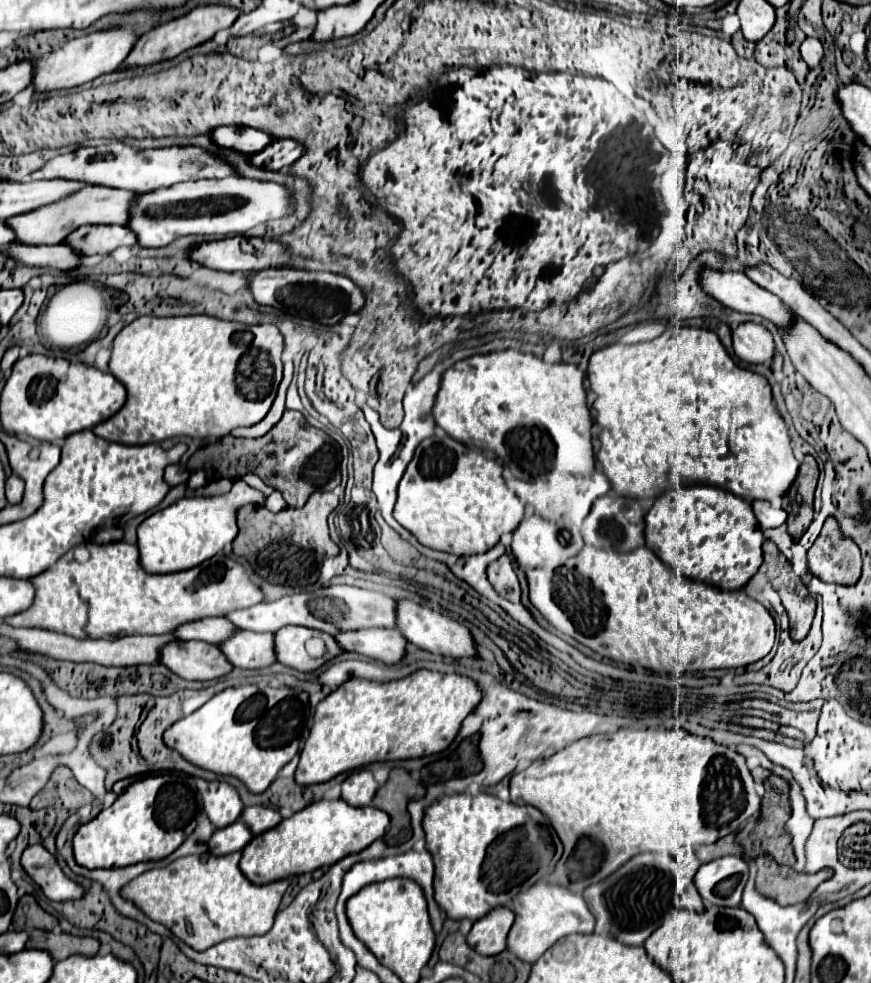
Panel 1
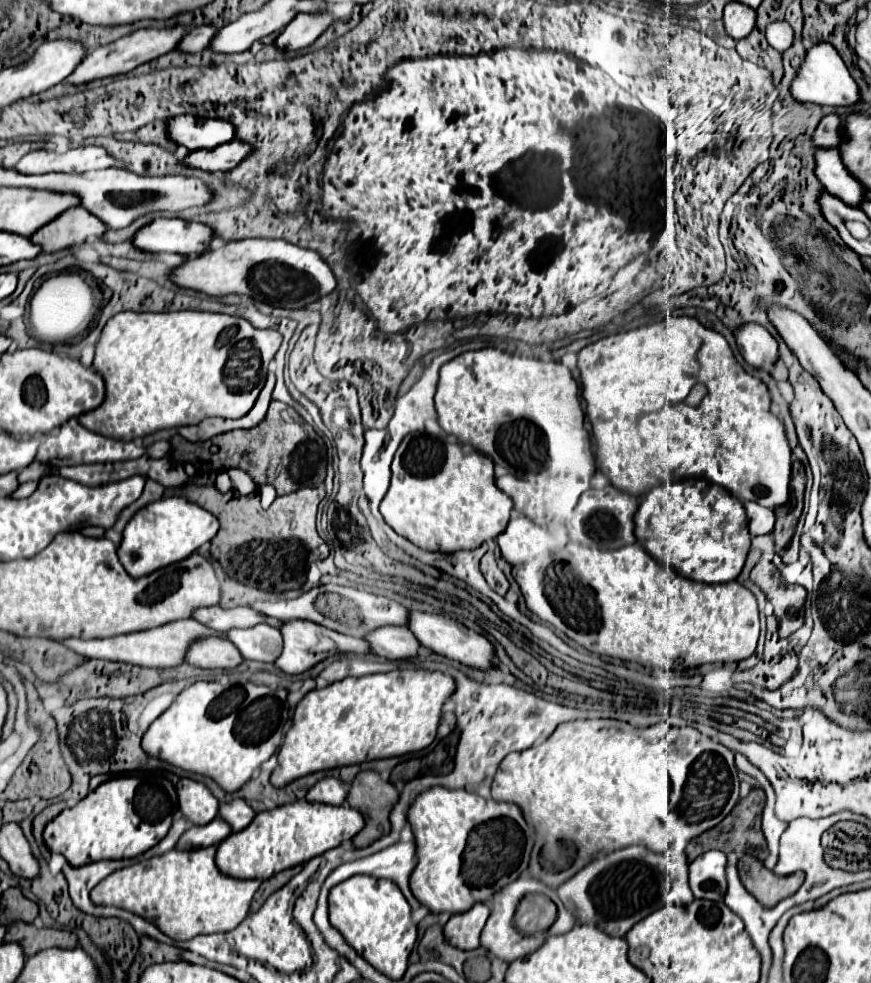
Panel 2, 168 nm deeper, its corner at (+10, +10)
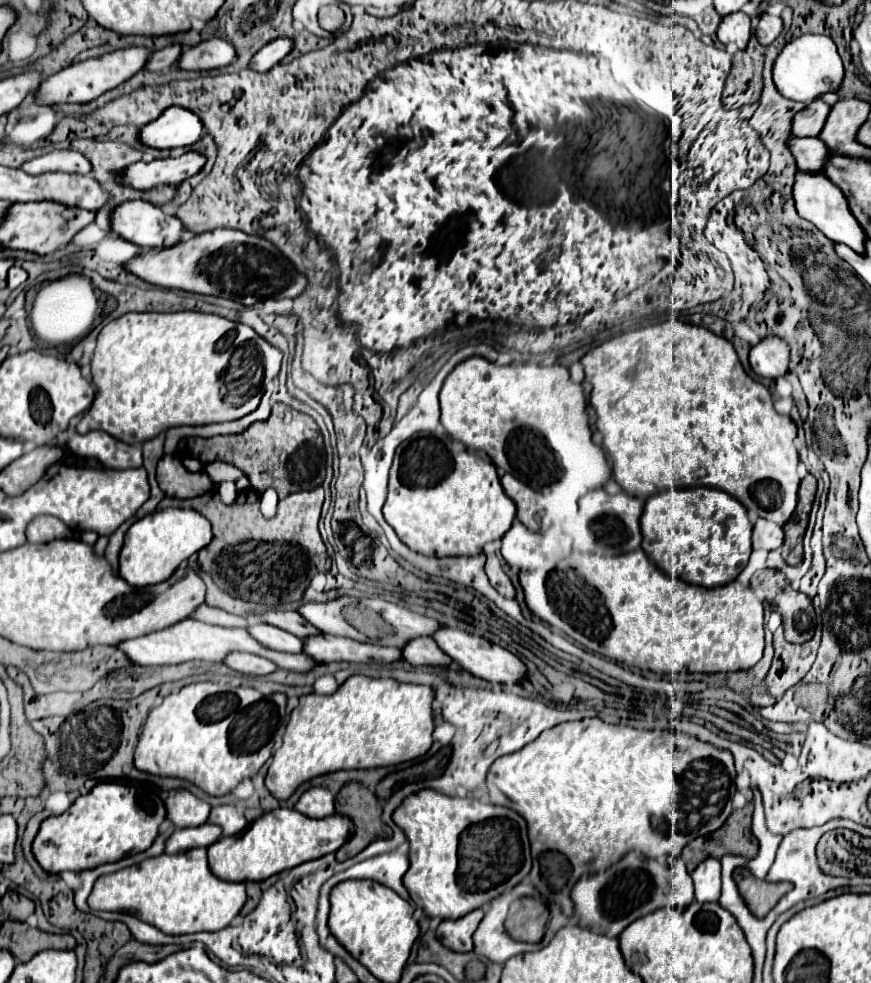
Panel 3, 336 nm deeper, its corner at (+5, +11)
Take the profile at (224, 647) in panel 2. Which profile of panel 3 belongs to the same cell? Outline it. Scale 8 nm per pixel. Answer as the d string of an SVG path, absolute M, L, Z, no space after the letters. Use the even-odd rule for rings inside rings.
M230 653L230 657L224 659L224 663L244 675L268 675L274 673L278 667L264 657L256 657L252 653Z

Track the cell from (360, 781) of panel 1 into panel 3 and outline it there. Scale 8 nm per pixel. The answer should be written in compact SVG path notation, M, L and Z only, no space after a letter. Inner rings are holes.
M312 787L308 789L298 803L294 805L294 809L302 815L308 815L312 819L324 819L334 815L334 795L328 789L322 787Z

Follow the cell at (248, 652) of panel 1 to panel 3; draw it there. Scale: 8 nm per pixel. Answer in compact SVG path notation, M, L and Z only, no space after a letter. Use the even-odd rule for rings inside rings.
M260 623L260 625L254 625L254 627L248 627L250 635L256 637L262 645L274 649L274 651L284 651L284 653L302 653L304 649L304 643L300 637L284 631L284 629L278 629L274 625L268 625L268 623Z

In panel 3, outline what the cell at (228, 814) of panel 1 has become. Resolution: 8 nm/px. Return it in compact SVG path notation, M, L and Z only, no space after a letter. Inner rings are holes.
M168 791L162 793L162 801L166 805L166 817L174 827L196 827L208 821L210 805L194 797L190 791Z

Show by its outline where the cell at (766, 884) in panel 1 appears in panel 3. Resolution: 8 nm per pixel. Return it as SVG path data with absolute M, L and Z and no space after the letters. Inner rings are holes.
M738 867L732 877L744 903L758 919L762 919L792 889L790 883L768 883L764 879L758 881L756 877L750 877L750 871L746 867Z

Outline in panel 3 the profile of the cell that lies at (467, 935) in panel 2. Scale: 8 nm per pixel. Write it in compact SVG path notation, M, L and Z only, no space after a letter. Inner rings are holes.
M476 909L460 919L442 921L436 929L436 937L444 947L448 947L452 951L460 951L460 953L472 951L472 947L474 947L472 935L474 935L478 923L482 921L482 917L484 917L484 911Z

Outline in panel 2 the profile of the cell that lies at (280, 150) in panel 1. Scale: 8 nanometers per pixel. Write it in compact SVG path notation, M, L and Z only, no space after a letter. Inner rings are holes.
M243 140L225 142L213 150L197 150L189 152L185 164L207 170L207 172L227 172L239 166L249 154L253 152L253 146Z

